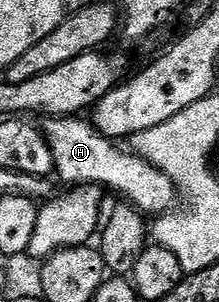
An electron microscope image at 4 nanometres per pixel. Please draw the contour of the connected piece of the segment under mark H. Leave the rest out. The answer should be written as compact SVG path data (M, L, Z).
M77 115L41 120L40 130L48 141L48 149L52 149L57 178L62 178L66 185L93 185L107 192L115 191L127 199L124 200L131 208L146 217L167 214L176 203L172 180L147 159L129 150L121 151L115 140L104 137L94 128L93 122L86 120L85 123L84 120Z

